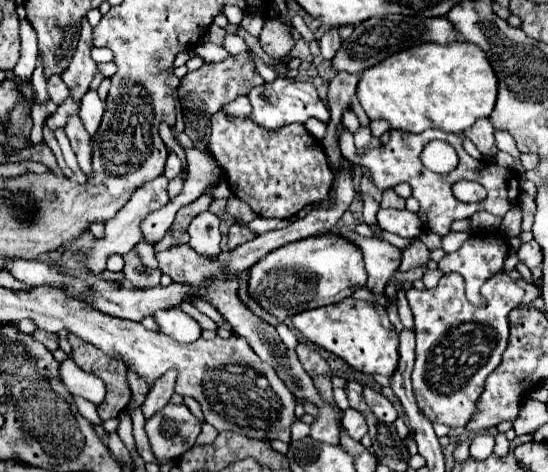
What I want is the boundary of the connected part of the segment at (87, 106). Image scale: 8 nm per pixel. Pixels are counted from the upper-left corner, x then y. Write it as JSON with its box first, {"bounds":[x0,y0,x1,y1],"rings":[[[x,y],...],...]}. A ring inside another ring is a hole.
{"bounds":[78,91,104,137],"rings":[[[88,91],[84,95],[84,101],[80,105],[78,115],[80,115],[80,119],[82,119],[82,123],[84,123],[84,127],[86,127],[90,137],[94,137],[94,133],[96,133],[100,121],[102,121],[102,113],[104,113],[104,103],[100,101],[98,93],[96,91]]]}

